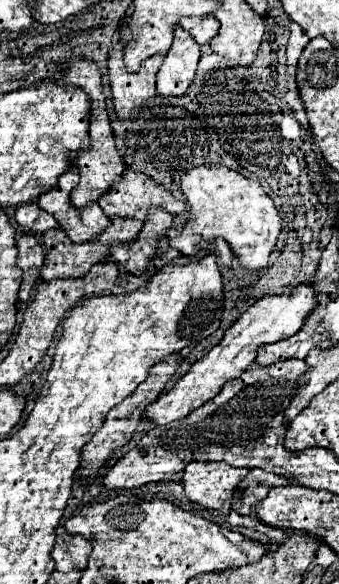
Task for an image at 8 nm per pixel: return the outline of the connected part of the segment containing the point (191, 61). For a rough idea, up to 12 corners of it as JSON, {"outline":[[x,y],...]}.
{"outline":[[175,26],[157,72],[161,96],[183,96],[193,82],[199,44]]}

